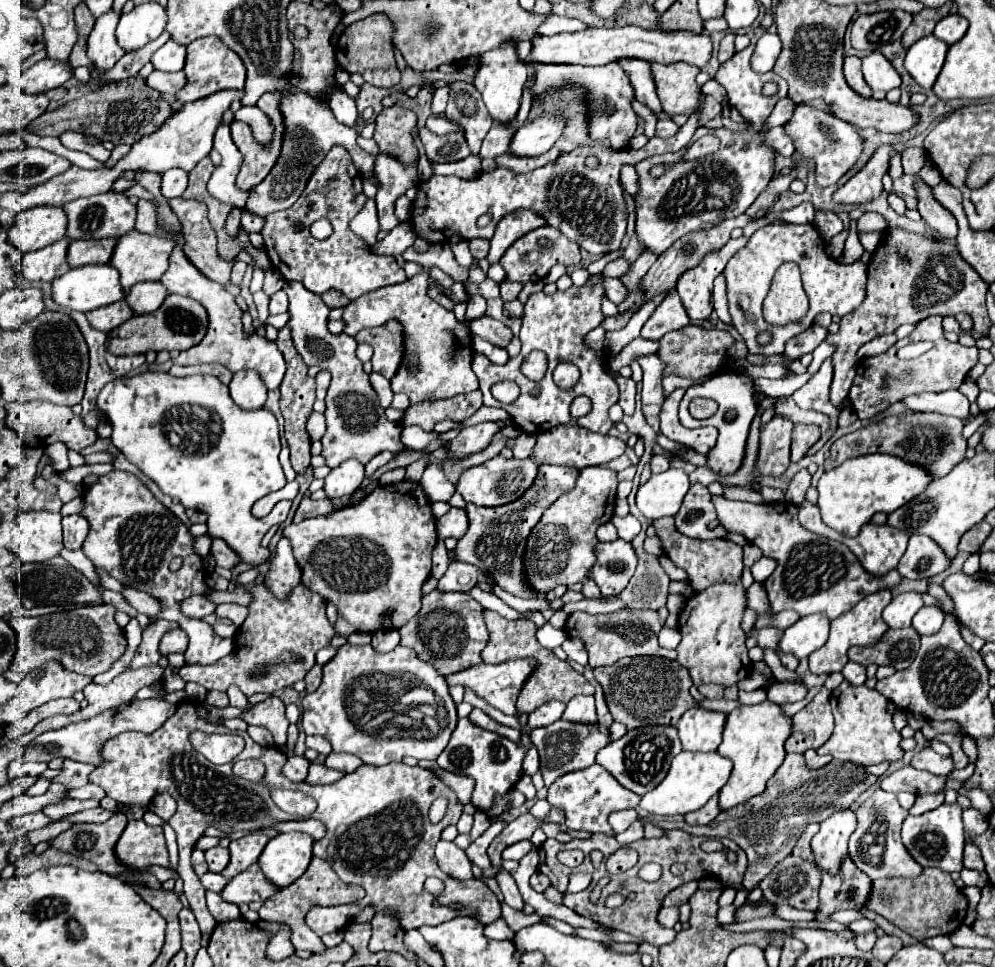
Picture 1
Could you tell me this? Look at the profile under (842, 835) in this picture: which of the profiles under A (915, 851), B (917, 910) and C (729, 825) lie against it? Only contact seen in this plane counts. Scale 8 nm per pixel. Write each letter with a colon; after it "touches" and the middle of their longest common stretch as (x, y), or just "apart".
A: apart
B: apart
C: touches (833, 813)

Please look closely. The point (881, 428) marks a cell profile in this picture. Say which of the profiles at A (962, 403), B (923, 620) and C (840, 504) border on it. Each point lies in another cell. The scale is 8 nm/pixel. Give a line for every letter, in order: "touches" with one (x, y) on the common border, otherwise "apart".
A: touches (937, 412)
B: apart
C: touches (887, 453)

